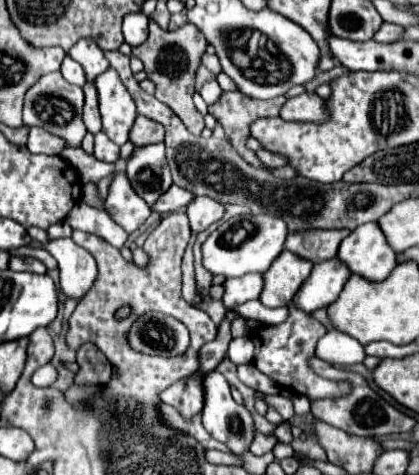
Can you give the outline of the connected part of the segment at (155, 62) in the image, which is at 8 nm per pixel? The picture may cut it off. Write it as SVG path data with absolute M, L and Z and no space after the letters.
M150 20L148 40L132 48L132 54L144 62L144 72L156 84L156 98L166 106L170 106L194 136L200 136L200 132L204 130L204 116L196 110L192 94L194 94L194 74L200 64L200 56L206 52L206 46L208 46L206 38L202 36L202 32L198 32L198 28L194 28L194 24L186 24L170 32L162 30L154 20Z

